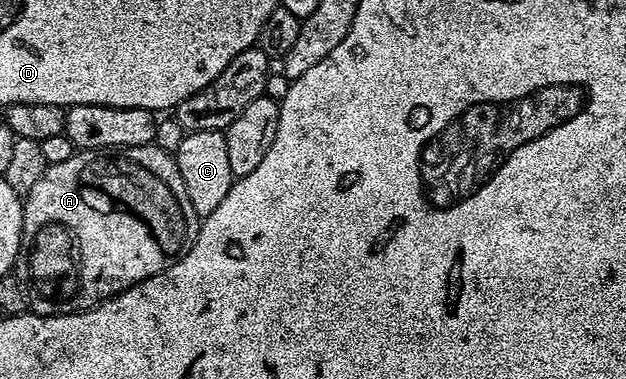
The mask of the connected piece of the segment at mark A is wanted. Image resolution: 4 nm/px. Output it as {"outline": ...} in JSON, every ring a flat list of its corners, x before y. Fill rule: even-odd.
{"outline":[[144,145,143,147,131,147,130,149,118,149,112,155,105,151,77,151,71,159,64,163,55,163,48,166,43,175,43,180,25,198,25,230,23,231,23,243,17,256,16,275,27,283,27,295,29,296,29,309,43,317,54,317,60,313,83,313,86,309,94,309,103,301,114,297,116,293,122,293,124,289,130,289,143,279,151,275,159,275,167,267,171,267,191,247,197,238,199,218,195,207,191,207,191,199,187,199,187,187,183,187,183,175,179,175,174,154,158,149,156,145]]}

